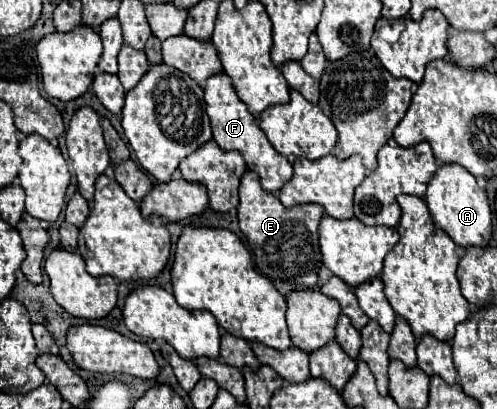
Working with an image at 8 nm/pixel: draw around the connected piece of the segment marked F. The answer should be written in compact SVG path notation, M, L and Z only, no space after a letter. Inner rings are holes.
M225 72L213 74L207 78L207 82L205 82L205 104L207 104L207 116L211 120L213 140L223 150L239 150L245 158L247 168L255 170L259 174L261 186L267 192L273 192L273 194L279 192L281 186L291 178L293 166L285 156L275 152L275 148L271 146L271 142L263 134L263 130L259 128L255 116L247 110L247 104L243 104L243 100L239 100L239 96L235 94L233 80Z

